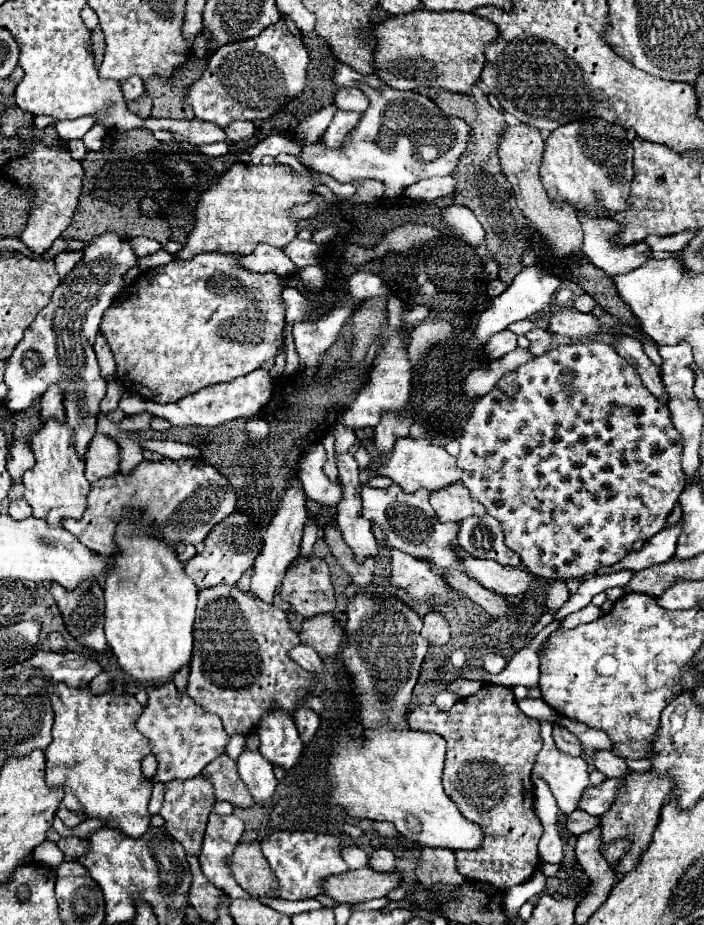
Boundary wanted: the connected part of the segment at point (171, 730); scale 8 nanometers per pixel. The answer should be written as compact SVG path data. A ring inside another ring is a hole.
M167 682L149 692L149 700L139 716L137 728L151 740L151 752L159 760L157 774L151 782L171 782L171 780L187 780L199 776L201 770L223 754L227 734L223 732L223 724L217 716L203 712L199 704L195 704L187 694L177 694L175 684Z

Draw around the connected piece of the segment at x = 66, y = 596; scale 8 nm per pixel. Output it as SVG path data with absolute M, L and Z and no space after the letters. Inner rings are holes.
M51 584L51 594L61 610L69 634L85 648L91 648L97 654L105 652L107 642L103 632L103 588L99 584L91 584L91 588L67 592L65 588L59 588L59 584Z

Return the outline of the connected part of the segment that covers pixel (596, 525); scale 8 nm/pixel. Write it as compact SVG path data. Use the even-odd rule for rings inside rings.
M579 342L569 346L553 346L543 356L537 356L535 360L523 364L515 372L503 376L495 388L477 400L471 418L463 426L459 434L461 452L457 458L459 468L463 470L461 482L469 488L471 498L481 502L485 510L501 522L501 528L505 532L505 544L521 556L521 562L525 568L545 580L577 580L585 576L597 574L605 566L613 566L619 560L623 560L633 546L641 540L647 542L655 532L659 532L683 492L683 470L681 470L681 440L679 432L675 432L671 424L669 412L651 396L651 392L643 386L639 380L639 374L631 364L621 358L611 344L605 342Z

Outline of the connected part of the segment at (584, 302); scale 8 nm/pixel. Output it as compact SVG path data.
M581 294L579 298L575 298L575 310L579 312L591 312L595 308L595 300L589 294Z

